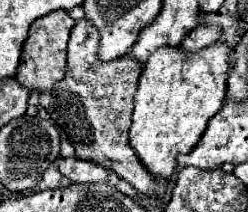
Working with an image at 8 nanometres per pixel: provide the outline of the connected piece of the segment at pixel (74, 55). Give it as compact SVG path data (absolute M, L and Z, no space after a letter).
M79 19L71 31L67 47L67 61L71 69L65 79L55 83L55 87L51 89L51 99L47 99L47 91L41 91L39 101L47 109L51 119L59 125L59 129L65 131L79 159L91 159L115 171L143 195L165 195L167 181L155 179L137 161L135 151L129 147L133 95L137 91L137 81L143 69L127 55L123 59L117 59L115 63L99 63L95 59L97 47L99 31L95 31L95 27L87 23L87 19Z

